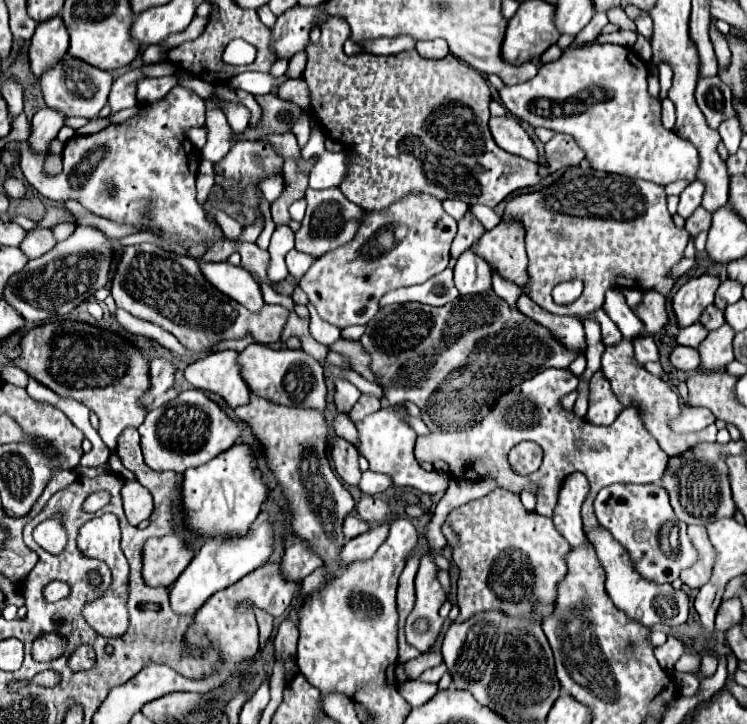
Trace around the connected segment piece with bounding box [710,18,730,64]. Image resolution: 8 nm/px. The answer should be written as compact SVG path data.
M712 18L712 30L710 30L710 38L712 38L712 44L714 44L714 50L716 50L716 56L718 56L718 64L726 64L730 60L730 50L728 50L728 44L726 40L720 36L720 32L716 30L714 26L714 18Z

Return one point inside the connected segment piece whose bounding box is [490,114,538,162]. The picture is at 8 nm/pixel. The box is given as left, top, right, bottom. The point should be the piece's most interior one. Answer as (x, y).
(509, 135)

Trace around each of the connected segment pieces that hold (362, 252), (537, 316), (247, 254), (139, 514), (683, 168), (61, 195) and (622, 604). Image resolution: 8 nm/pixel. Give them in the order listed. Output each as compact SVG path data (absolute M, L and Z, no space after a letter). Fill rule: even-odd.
M430 194L406 196L386 210L366 212L358 234L348 244L316 258L300 280L300 288L330 324L338 328L368 324L386 292L422 284L448 266L454 236L456 220L444 212L440 200Z
M520 296L518 300L518 310L528 316L530 320L542 324L544 328L548 328L552 332L552 336L566 346L570 352L586 352L586 334L584 334L584 326L580 320L568 318L568 316L556 316L550 314L548 310L540 308L538 304L534 304L528 296Z
M242 242L242 244L232 244L232 250L242 256L242 266L246 270L250 270L254 276L258 276L264 284L272 286L272 280L268 280L266 276L266 270L268 270L268 264L270 264L270 254L262 248L258 248L256 244L250 244L250 242Z
M126 480L122 488L122 502L124 502L126 518L132 526L138 526L142 520L146 520L152 514L152 496L138 482Z
M590 44L582 48L566 48L560 60L540 66L538 74L532 80L524 84L504 86L498 90L498 94L508 112L530 122L532 126L544 126L554 132L574 136L578 146L586 152L586 158L590 160L590 166L594 170L604 170L626 178L640 178L662 186L676 180L692 182L696 179L700 164L698 151L673 130L662 128L661 102L648 94L646 78L649 73L648 64L642 62L632 48L616 44Z
M174 86L162 100L154 104L142 106L142 112L136 118L126 120L118 126L108 126L106 130L92 134L92 136L74 136L64 146L64 160L62 160L62 172L60 174L46 174L44 162L46 154L34 152L28 142L16 142L20 150L20 170L26 176L28 184L34 186L42 196L46 196L52 202L64 202L68 198L76 198L84 208L90 212L108 218L118 224L138 224L148 228L148 232L154 232L158 238L172 246L198 246L204 244L208 250L224 240L224 234L218 224L210 222L206 218L204 208L196 200L196 172L200 166L200 150L190 144L190 140L184 136L186 128L192 126L204 126L204 100L196 96L192 90ZM152 202L154 208L150 208L150 224L146 214L142 214L142 206Z
M594 526L586 530L588 538L592 540L598 560L606 572L606 592L612 598L614 606L620 608L630 620L636 620L644 626L654 624L684 624L688 620L688 594L684 590L674 590L670 584L652 584L644 580L628 560L626 550L606 532L602 526Z

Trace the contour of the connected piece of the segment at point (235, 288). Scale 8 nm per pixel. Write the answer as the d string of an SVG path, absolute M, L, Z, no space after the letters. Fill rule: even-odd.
M202 262L200 270L210 284L214 284L220 292L246 306L250 312L262 310L264 300L260 284L244 268L232 266L228 262Z

